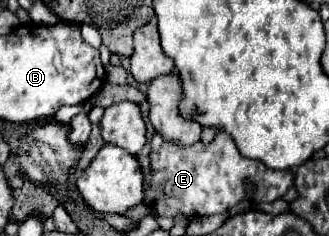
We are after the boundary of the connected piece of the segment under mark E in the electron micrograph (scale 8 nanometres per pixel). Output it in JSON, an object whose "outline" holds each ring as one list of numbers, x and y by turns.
{"outline":[[217,134,209,146,201,142,181,150,179,146,165,142,161,150,151,152,153,182,145,186,145,204,155,206,159,216,185,214,191,218,227,212,247,196,247,182,253,184,253,202,273,202,281,198,293,186,293,174,289,170,269,170,259,160,243,158,227,134]]}

